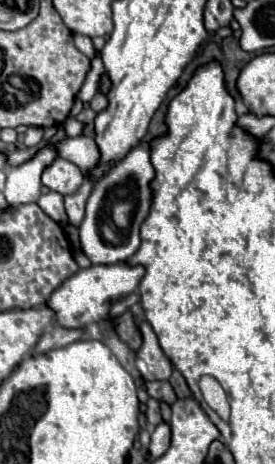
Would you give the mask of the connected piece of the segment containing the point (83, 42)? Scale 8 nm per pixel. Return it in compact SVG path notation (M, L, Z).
M74 35L74 43L76 43L76 47L78 47L86 57L92 59L92 57L96 55L96 49L94 49L90 37L86 37L86 35Z

